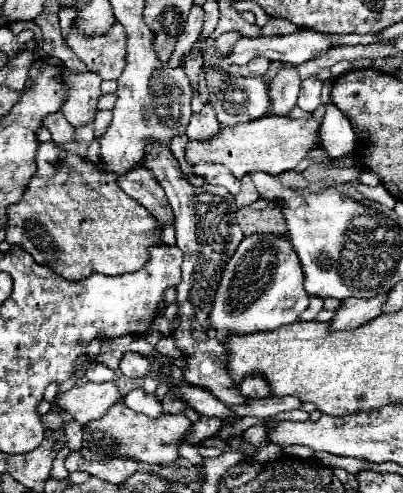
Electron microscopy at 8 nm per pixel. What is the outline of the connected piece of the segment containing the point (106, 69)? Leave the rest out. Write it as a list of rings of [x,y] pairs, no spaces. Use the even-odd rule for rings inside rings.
[[[115,23],[113,31],[103,37],[81,37],[77,27],[71,27],[69,39],[65,43],[73,49],[73,53],[89,67],[89,71],[101,75],[101,79],[119,79],[125,69],[127,45],[125,45],[125,29]]]

